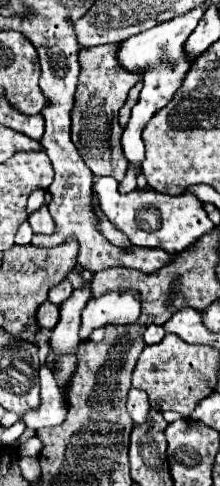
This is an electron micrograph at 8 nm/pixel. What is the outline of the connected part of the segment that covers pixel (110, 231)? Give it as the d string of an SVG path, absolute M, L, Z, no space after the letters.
M96 198L92 200L92 206L94 206L94 210L96 210L96 218L100 218L100 230L104 230L106 238L108 238L110 242L116 242L118 246L130 246L130 244L128 244L128 238L124 238L124 236L100 214L100 208L96 206Z

